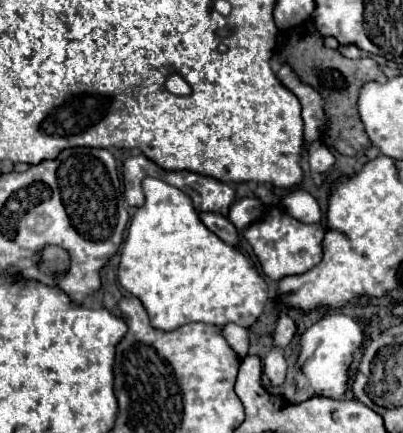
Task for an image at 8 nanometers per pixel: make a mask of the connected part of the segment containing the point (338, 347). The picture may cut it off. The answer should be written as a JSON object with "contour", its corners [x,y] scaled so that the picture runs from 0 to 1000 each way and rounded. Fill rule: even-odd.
{"contour":[[[819,723],[799,732],[789,746],[779,746],[769,760],[749,774],[749,806],[769,806],[769,829],[744,848],[744,871],[734,871],[734,912],[730,926],[759,926],[779,912],[804,917],[839,917],[864,894],[864,848],[873,838],[878,815],[893,806],[903,788],[898,755],[864,727],[849,723]]]}

